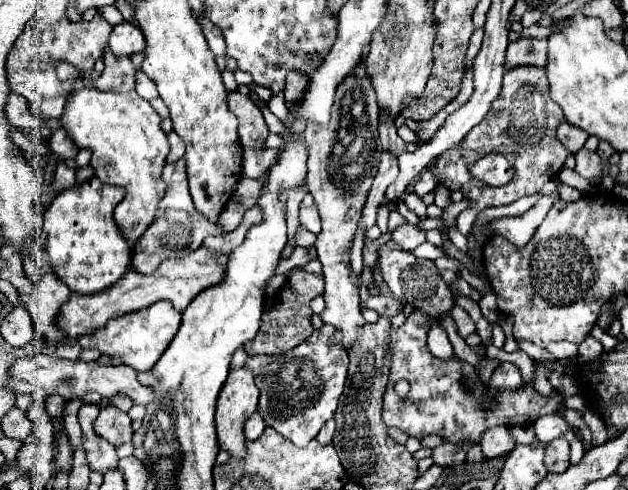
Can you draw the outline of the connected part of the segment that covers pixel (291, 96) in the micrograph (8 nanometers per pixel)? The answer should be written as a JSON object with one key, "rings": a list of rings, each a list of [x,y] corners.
{"rings":[[[289,73],[287,83],[285,83],[285,101],[287,101],[287,105],[293,105],[301,97],[305,87],[307,87],[307,77],[303,77],[299,73]]]}

